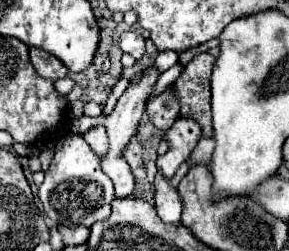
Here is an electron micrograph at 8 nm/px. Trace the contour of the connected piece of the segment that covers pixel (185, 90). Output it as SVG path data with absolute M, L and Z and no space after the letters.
M210 53L196 55L176 79L174 95L180 103L180 117L194 119L200 129L202 137L212 135L212 121L210 121L210 73L216 63L216 57Z

